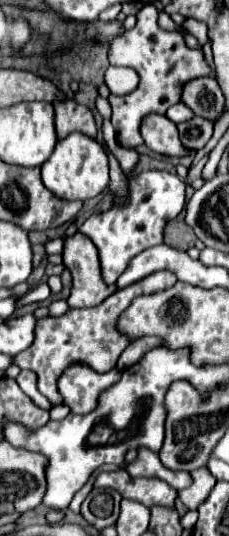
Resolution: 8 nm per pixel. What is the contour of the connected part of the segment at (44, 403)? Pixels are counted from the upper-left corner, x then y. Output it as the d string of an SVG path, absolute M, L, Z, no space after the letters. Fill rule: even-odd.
M21 370L21 374L17 376L17 384L19 388L39 406L39 408L45 408L45 410L51 410L53 404L39 392L37 388L37 374L31 372L31 370Z

